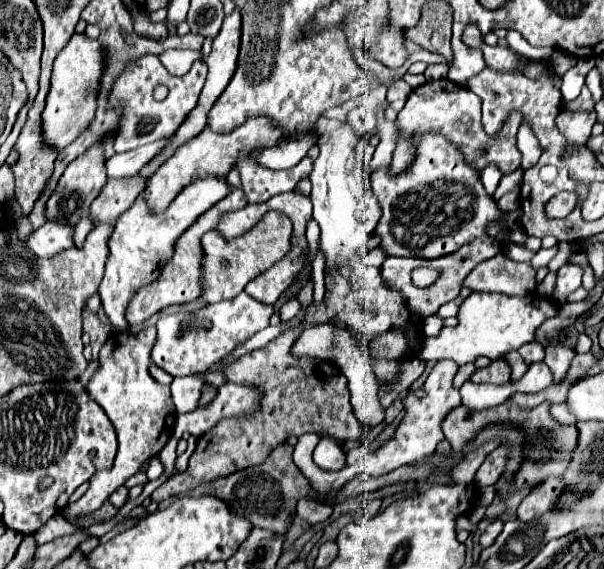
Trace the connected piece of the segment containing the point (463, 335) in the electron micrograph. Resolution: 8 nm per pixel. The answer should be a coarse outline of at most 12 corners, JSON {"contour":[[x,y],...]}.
{"contour":[[471,293],[419,359],[497,359],[559,307],[535,293]]}

